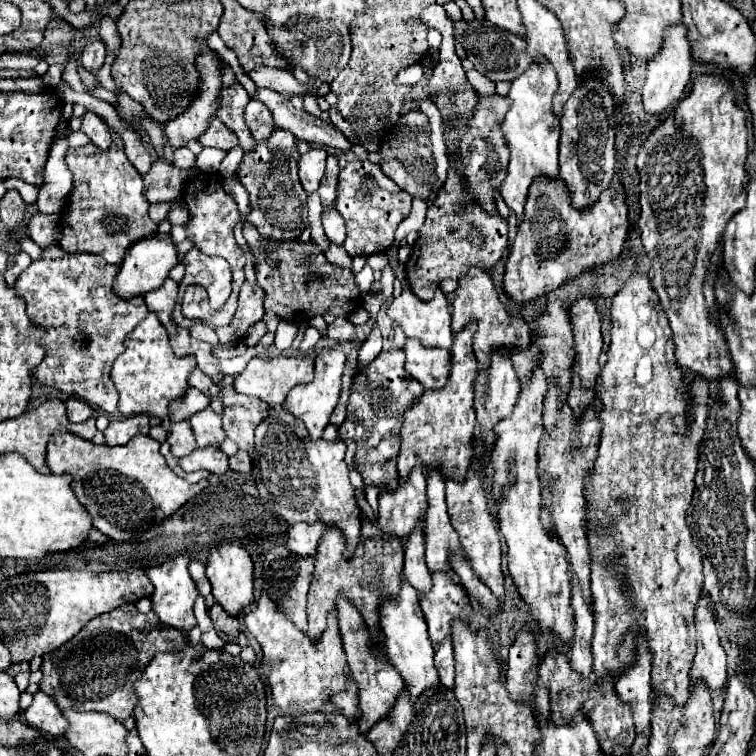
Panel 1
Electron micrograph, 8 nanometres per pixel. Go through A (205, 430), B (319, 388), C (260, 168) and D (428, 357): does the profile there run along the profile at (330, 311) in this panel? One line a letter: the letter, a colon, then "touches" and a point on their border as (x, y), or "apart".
A: apart
B: apart
C: touches (266, 236)
D: apart

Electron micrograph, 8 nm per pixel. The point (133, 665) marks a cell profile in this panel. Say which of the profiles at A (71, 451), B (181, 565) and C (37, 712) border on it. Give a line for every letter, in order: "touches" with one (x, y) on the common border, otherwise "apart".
A: apart
B: touches (171, 626)
C: touches (52, 697)

